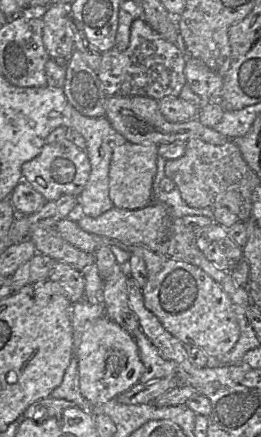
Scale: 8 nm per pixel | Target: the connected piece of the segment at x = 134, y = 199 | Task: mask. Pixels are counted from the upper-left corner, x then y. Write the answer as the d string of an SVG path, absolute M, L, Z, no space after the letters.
M127 141L113 150L109 170L109 196L116 208L136 210L153 201L153 180L157 172L158 145Z

